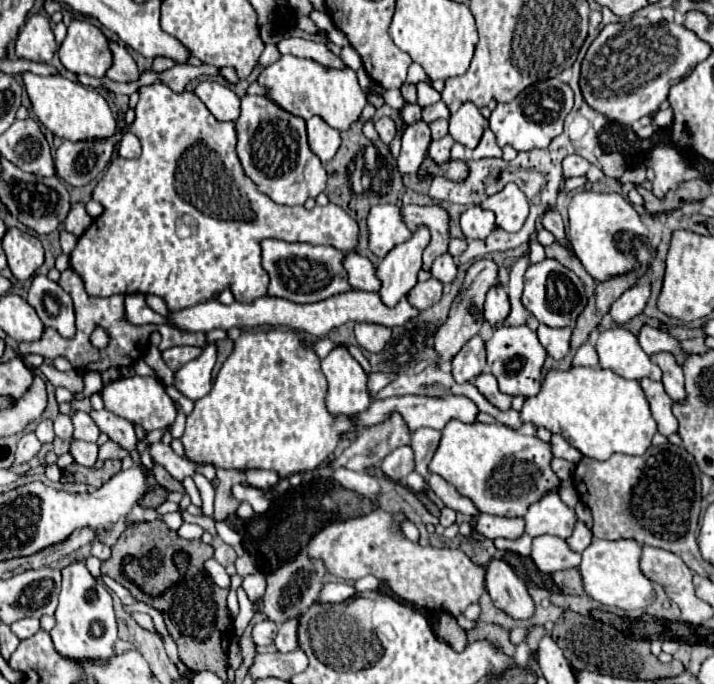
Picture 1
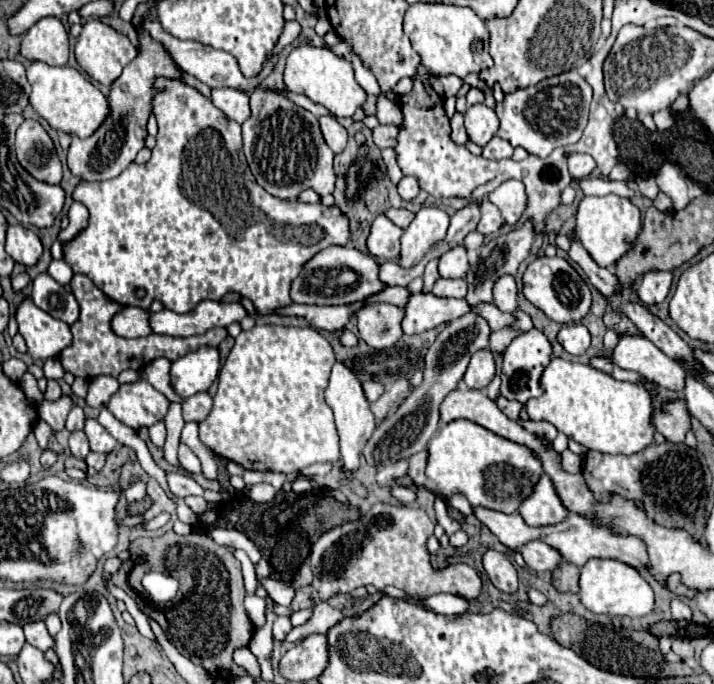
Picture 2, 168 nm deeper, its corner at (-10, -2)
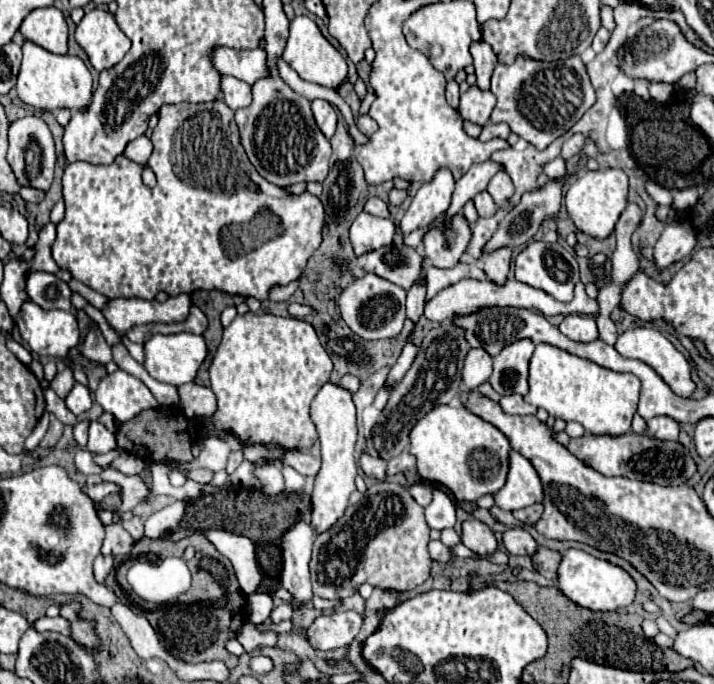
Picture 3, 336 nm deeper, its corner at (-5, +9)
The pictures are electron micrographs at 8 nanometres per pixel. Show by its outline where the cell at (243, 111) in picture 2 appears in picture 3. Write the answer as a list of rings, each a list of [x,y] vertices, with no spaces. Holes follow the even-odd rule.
[[[221,76],[221,94],[231,110],[239,110],[251,104],[251,86],[233,76]]]

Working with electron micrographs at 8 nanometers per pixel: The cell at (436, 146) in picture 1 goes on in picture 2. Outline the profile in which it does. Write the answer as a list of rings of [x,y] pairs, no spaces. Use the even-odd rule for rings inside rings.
[[[458,111],[452,115],[452,141],[460,143],[460,145],[464,145],[468,141],[466,127],[464,127],[464,115]]]

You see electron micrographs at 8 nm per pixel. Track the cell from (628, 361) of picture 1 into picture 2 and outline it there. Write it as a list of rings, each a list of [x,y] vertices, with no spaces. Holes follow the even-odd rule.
[[[620,337],[620,343],[614,349],[614,363],[622,369],[636,371],[656,385],[682,391],[686,371],[678,363],[672,363],[650,339],[646,337]]]

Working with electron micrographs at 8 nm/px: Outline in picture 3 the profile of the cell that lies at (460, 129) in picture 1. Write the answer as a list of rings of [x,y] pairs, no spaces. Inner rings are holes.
[[[471,86],[465,94],[461,94],[459,112],[465,120],[469,120],[473,124],[485,126],[493,108],[495,108],[495,96],[489,90],[483,92],[477,86]]]

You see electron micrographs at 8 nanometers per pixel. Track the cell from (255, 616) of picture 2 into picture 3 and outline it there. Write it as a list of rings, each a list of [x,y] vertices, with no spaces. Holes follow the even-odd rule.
[[[255,592],[255,594],[247,596],[247,602],[249,602],[249,620],[251,622],[261,624],[263,620],[269,618],[269,614],[273,610],[273,596]]]

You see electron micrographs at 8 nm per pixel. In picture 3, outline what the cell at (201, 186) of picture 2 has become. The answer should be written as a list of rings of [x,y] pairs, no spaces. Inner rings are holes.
[[[213,100],[213,102],[201,102],[201,104],[165,104],[159,110],[159,124],[153,128],[153,154],[147,162],[147,168],[151,168],[157,176],[157,184],[153,188],[145,186],[141,180],[143,174],[143,166],[125,158],[125,156],[117,156],[117,160],[111,166],[93,166],[87,162],[73,162],[65,168],[63,174],[63,196],[65,196],[65,218],[57,224],[57,238],[51,246],[53,252],[53,260],[57,262],[57,266],[71,270],[73,278],[87,284],[89,288],[97,290],[99,294],[105,294],[107,298],[115,298],[115,296],[135,296],[135,298],[143,298],[143,300],[151,300],[159,290],[167,292],[169,296],[177,296],[177,294],[191,294],[193,290],[225,290],[229,294],[239,294],[239,296],[253,296],[259,302],[269,300],[269,290],[275,286],[285,286],[293,280],[297,280],[303,274],[303,268],[309,260],[309,256],[313,256],[313,252],[319,248],[319,244],[323,242],[323,224],[325,224],[325,208],[321,204],[321,200],[309,192],[303,192],[299,196],[285,192],[283,188],[267,182],[263,176],[259,176],[259,172],[255,172],[255,168],[251,166],[251,162],[245,156],[245,150],[239,142],[239,134],[233,134],[233,110],[221,100]]]

